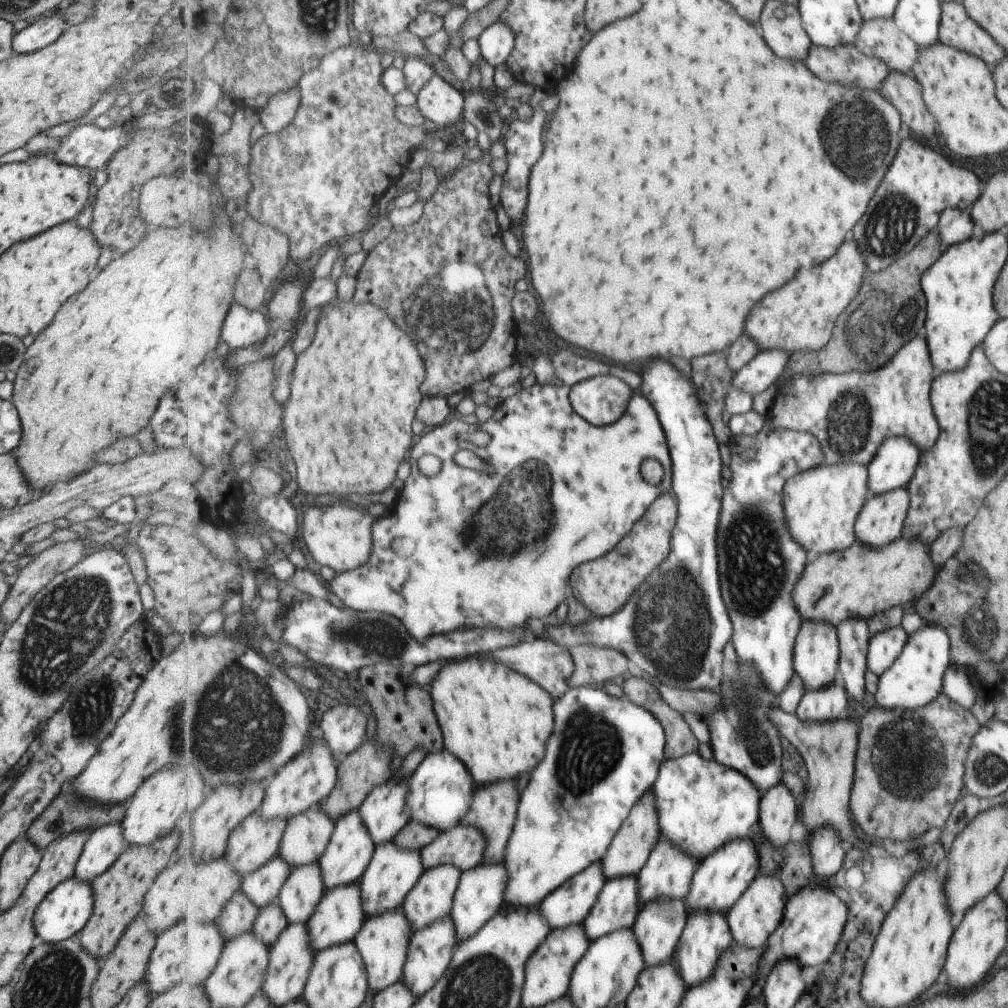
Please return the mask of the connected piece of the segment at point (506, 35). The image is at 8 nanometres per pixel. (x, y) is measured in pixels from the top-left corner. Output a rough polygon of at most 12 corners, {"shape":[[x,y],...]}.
{"shape":[[505,21],[489,25],[478,38],[481,56],[495,68],[516,47]]}

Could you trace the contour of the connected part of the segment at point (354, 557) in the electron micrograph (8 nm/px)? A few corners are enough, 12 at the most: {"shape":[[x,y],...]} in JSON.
{"shape":[[343,502],[304,510],[306,552],[336,574],[373,554],[375,521]]}

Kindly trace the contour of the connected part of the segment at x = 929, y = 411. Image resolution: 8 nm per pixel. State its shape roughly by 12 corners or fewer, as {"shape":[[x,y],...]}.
{"shape":[[922,334],[874,371],[793,375],[775,427],[814,434],[825,465],[881,441],[938,440]]}

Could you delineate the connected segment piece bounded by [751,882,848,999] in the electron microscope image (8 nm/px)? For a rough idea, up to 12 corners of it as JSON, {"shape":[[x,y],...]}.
{"shape":[[829,882],[786,901],[761,980],[780,960],[819,966],[843,936],[847,903]]}

